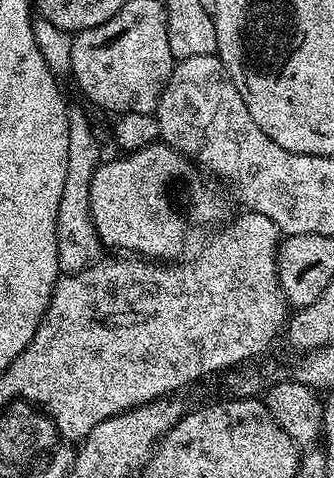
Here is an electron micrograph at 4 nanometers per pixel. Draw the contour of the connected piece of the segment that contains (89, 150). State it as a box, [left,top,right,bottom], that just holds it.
[57,108,103,273]

